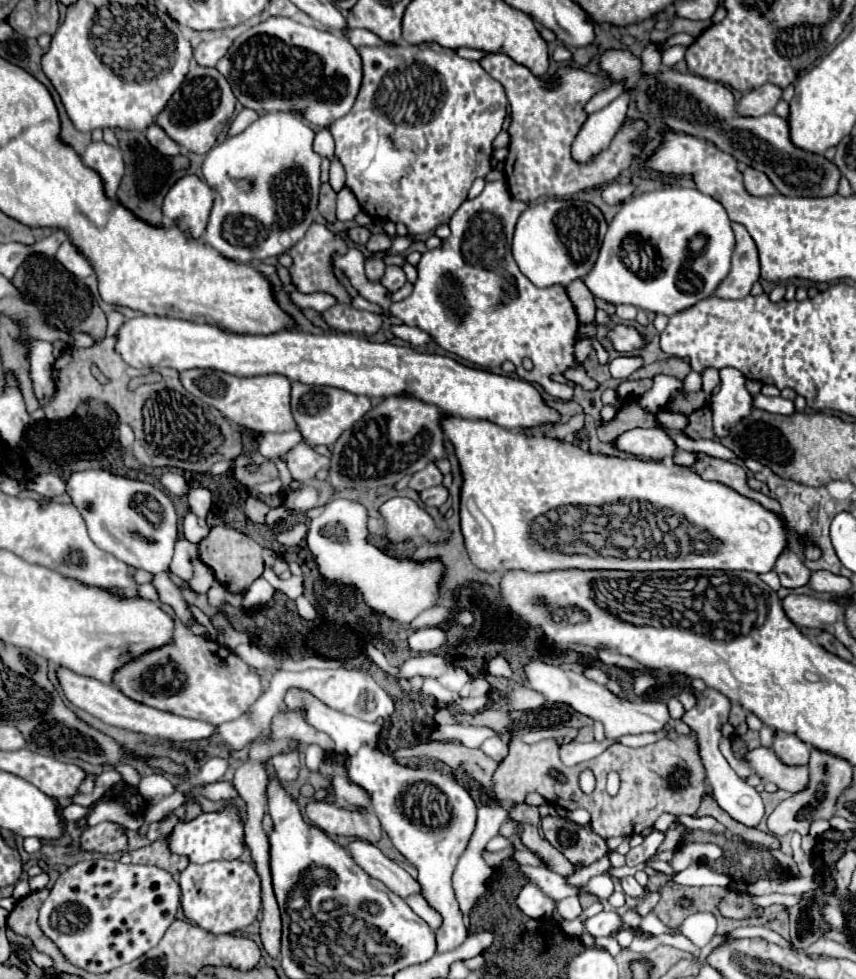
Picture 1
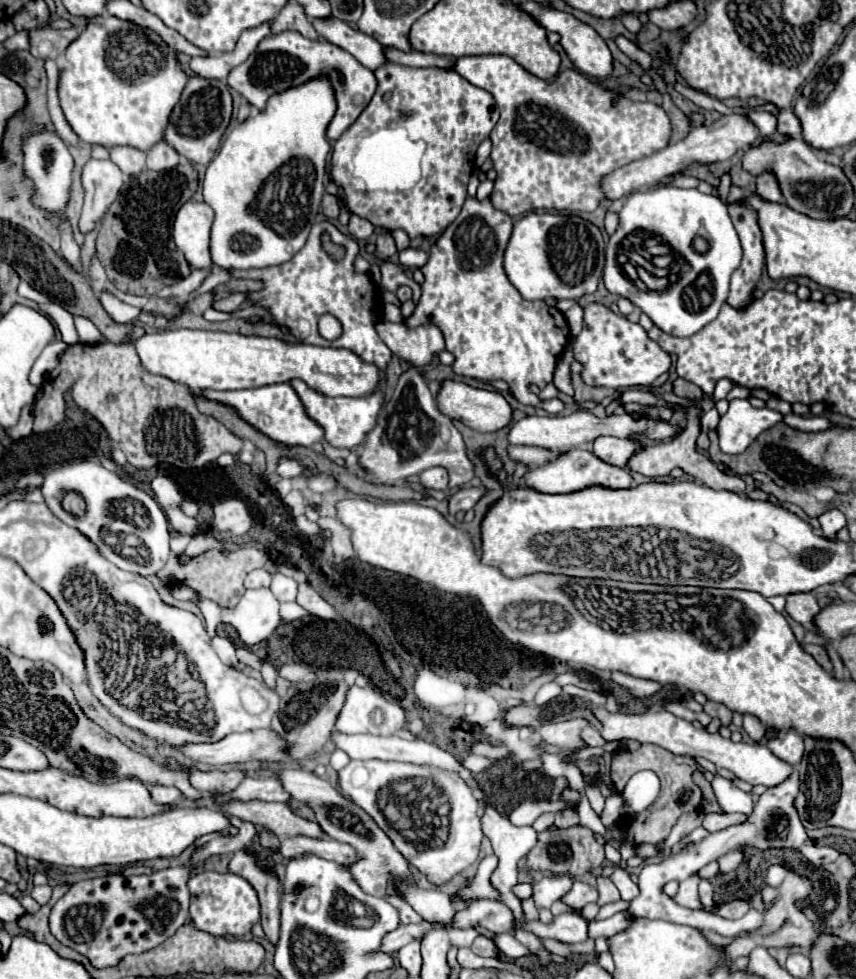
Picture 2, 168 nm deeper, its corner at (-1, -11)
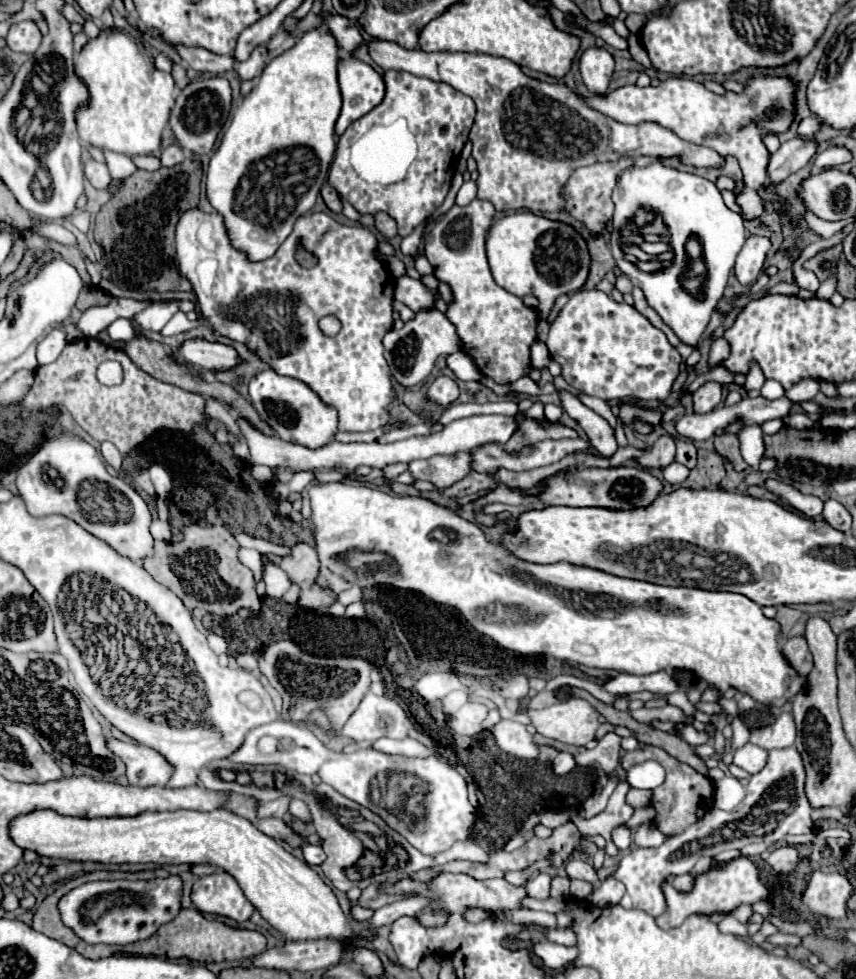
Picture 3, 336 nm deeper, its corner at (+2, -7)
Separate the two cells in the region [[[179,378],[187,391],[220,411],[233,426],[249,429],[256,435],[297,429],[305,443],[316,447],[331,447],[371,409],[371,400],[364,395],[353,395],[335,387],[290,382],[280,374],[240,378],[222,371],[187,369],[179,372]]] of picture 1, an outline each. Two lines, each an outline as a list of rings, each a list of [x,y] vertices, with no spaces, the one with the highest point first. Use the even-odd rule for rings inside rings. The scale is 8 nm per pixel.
[[[187,369],[179,372],[183,387],[192,395],[200,398],[210,407],[230,421],[233,426],[250,430],[250,433],[285,433],[297,429],[291,407],[291,382],[280,374],[260,375],[240,378],[216,370]]]
[[[291,382],[291,407],[297,430],[300,430],[303,441],[310,445],[325,445],[331,447],[344,431],[352,428],[371,409],[370,398],[364,395],[353,395],[348,391],[328,386],[308,386],[300,382]]]

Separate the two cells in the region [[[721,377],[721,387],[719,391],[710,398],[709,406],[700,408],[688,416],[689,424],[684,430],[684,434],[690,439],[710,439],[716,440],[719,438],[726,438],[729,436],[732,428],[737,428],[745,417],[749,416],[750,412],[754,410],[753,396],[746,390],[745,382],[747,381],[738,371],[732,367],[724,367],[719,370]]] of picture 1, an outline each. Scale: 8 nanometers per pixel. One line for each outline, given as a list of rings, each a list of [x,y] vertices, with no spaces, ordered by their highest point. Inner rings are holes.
[[[724,367],[719,371],[721,387],[716,394],[711,394],[709,404],[713,433],[717,439],[729,436],[731,429],[737,428],[755,408],[753,396],[746,390],[744,375],[732,367]]]
[[[704,406],[699,411],[695,411],[695,413],[688,416],[688,420],[689,424],[683,433],[690,439],[717,439],[713,433],[713,416],[709,406]]]

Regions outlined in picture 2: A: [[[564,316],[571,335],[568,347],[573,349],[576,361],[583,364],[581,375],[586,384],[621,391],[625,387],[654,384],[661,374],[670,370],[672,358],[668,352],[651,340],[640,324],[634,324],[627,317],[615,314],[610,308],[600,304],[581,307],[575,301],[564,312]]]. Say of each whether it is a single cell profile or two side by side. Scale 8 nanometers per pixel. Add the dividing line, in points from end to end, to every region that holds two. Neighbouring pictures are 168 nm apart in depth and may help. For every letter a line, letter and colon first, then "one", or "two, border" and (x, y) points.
A: two, border (584, 307), (582, 328), (571, 338)

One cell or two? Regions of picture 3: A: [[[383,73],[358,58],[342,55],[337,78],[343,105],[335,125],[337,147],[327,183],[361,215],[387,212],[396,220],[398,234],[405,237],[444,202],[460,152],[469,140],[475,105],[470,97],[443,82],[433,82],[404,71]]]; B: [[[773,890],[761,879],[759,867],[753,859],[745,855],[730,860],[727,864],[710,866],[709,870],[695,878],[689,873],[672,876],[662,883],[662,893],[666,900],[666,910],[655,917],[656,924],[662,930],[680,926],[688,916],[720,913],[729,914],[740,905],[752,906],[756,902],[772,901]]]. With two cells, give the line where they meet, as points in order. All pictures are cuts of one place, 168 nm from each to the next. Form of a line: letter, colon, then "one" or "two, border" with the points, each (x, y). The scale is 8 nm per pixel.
A: two, border (383, 74), (385, 93), (381, 101), (355, 120), (338, 138)
B: two, border (694, 878), (693, 884), (688, 891), (677, 889), (670, 882), (670, 879)

